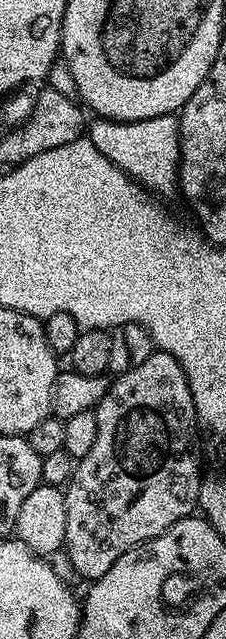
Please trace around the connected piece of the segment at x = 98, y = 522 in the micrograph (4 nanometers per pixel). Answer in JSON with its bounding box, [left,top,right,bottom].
[64,351,204,582]

